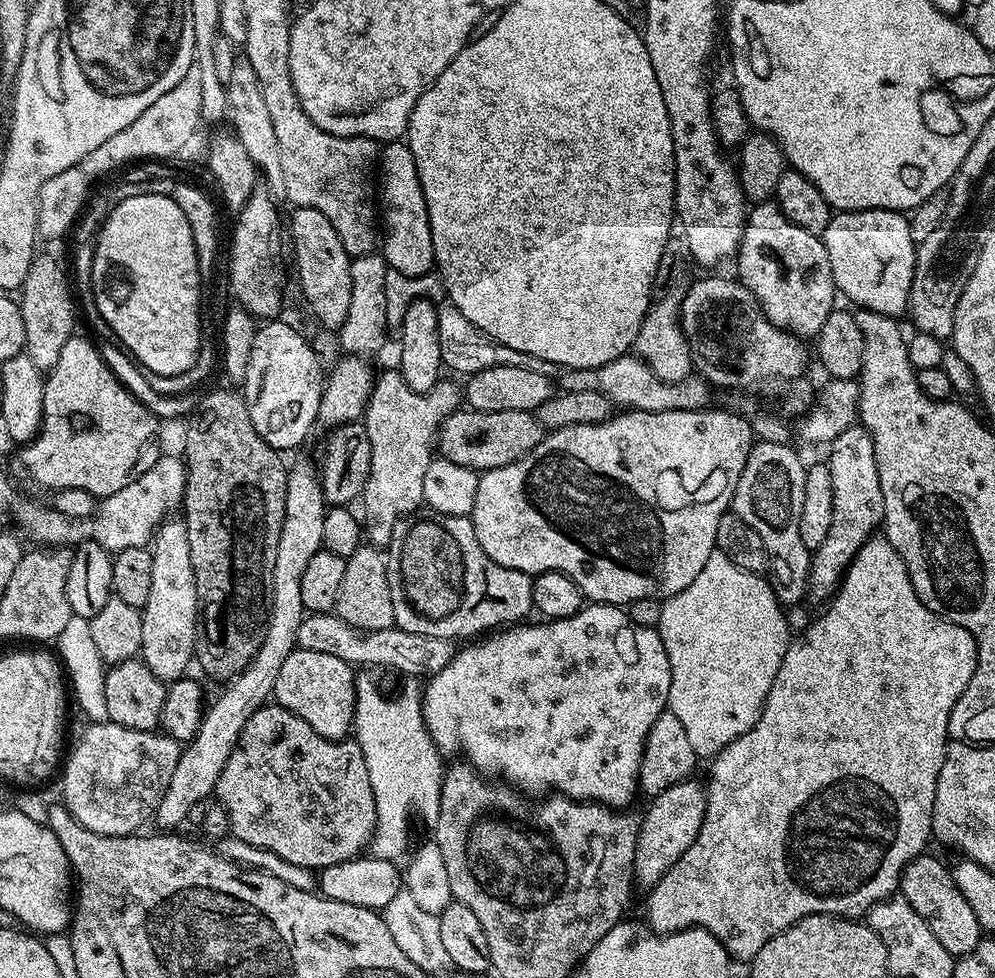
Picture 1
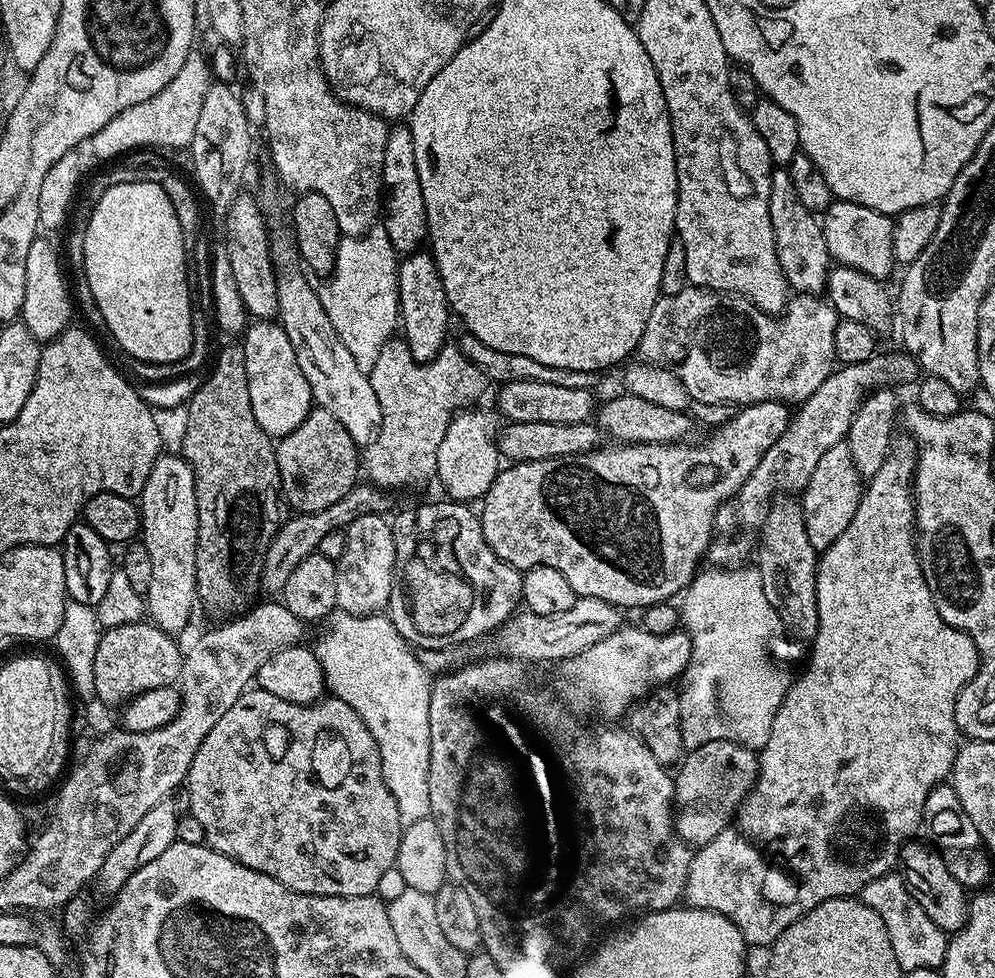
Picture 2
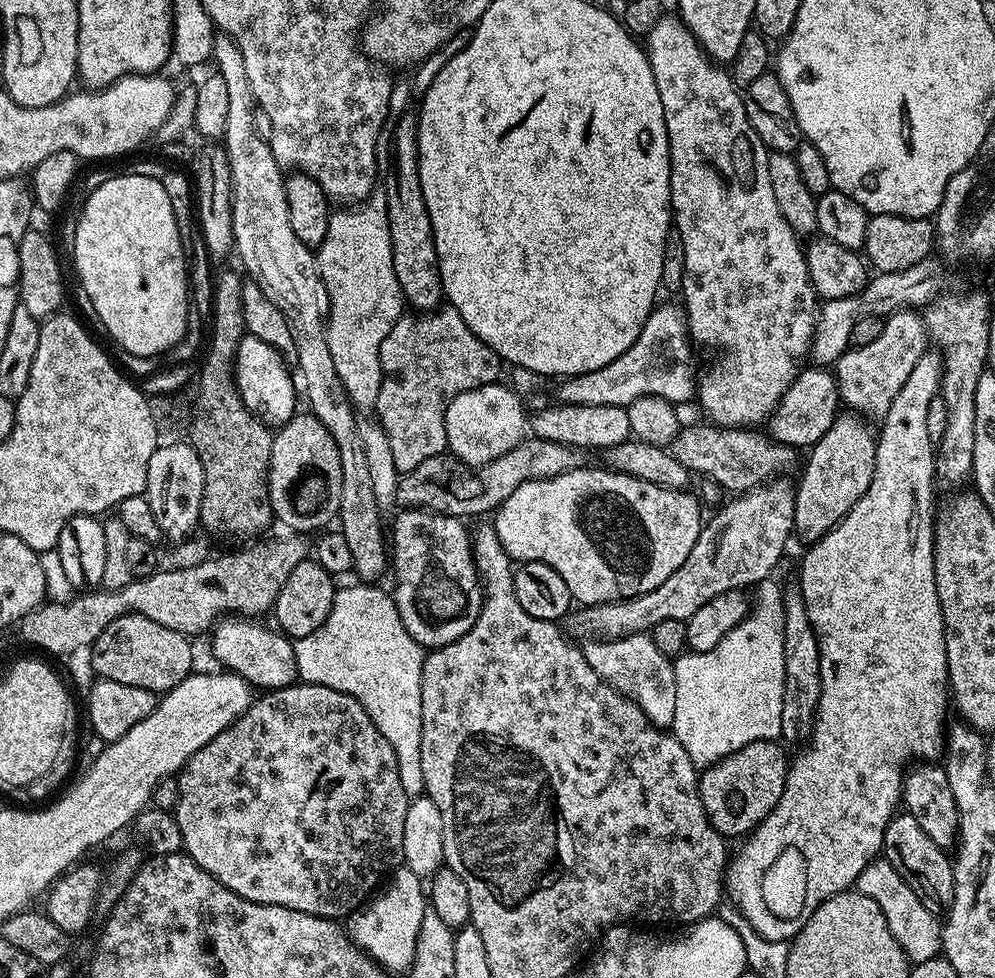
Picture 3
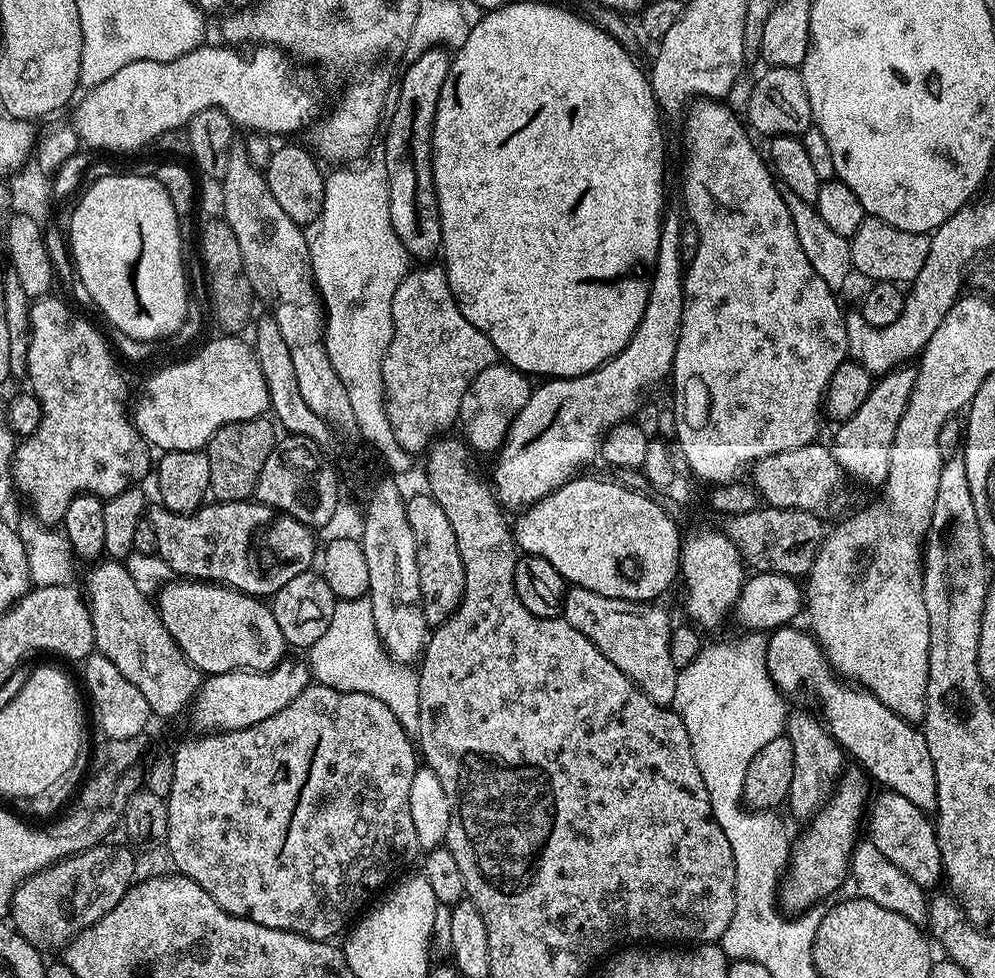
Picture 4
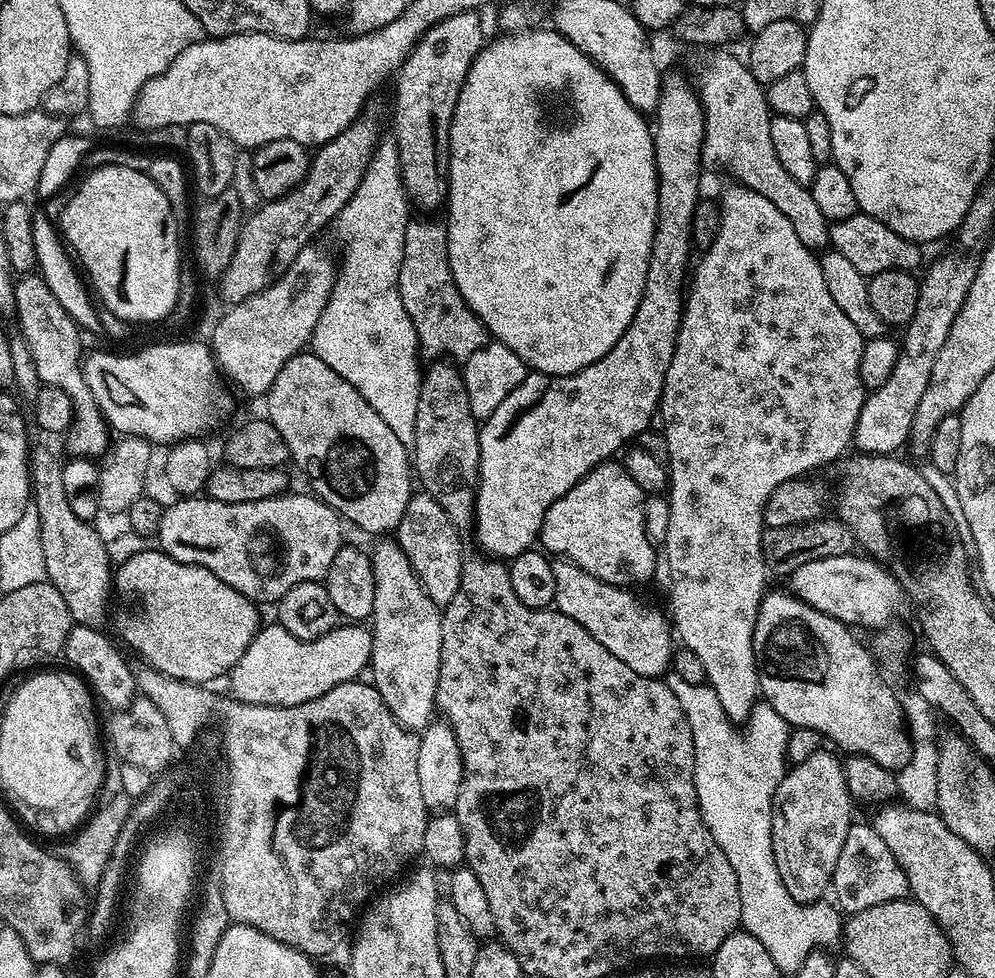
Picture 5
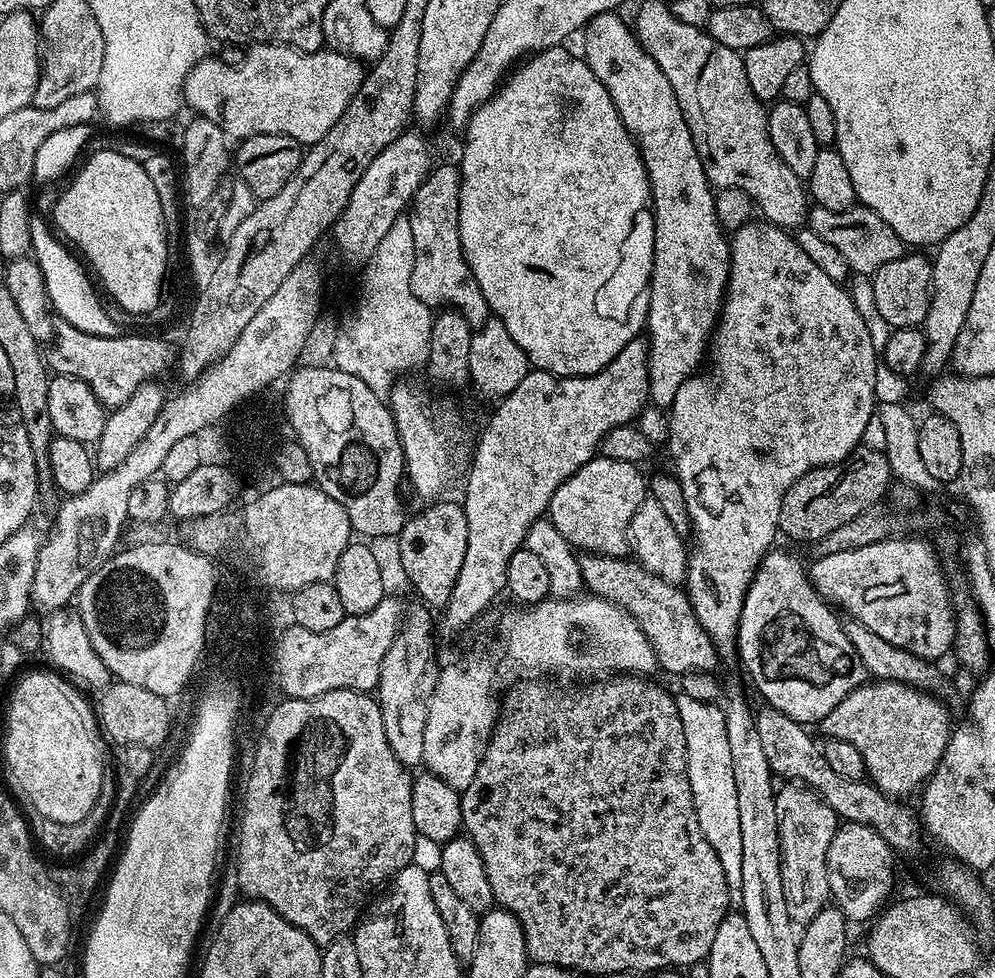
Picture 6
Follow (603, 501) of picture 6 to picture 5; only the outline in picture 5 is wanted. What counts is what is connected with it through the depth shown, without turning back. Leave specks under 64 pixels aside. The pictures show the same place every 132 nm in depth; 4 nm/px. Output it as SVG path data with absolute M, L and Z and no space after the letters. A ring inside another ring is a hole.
M623 463L599 464L573 488L566 490L566 494L562 494L562 498L558 498L558 502L554 502L550 510L546 510L540 527L539 543L544 543L542 548L545 553L577 564L582 570L586 570L586 574L594 574L594 578L607 584L644 584L656 572L656 556L658 560L657 545L656 548L652 545L652 540L648 537L648 528L644 525L644 500L645 492L640 489L638 482L634 482L634 478L630 478Z

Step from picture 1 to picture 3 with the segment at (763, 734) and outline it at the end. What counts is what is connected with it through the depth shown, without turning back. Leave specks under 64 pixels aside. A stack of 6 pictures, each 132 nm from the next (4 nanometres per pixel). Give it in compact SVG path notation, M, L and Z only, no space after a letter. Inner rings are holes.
M936 350L924 352L922 358L918 358L918 363L914 366L914 371L910 373L910 378L906 378L906 386L902 386L902 390L898 390L893 405L882 418L881 424L884 425L878 428L874 478L870 482L866 494L862 494L862 498L858 498L858 502L850 510L850 514L846 514L846 518L842 518L842 522L838 526L834 526L834 530L827 532L821 540L815 541L809 547L812 549L805 554L804 561L800 564L798 587L804 599L810 622L814 626L816 635L820 637L822 694L818 702L816 720L812 723L811 736L801 747L805 748L796 757L795 755L791 757L781 800L774 806L772 812L751 831L747 839L743 841L745 844L737 852L735 849L726 869L726 892L729 897L732 895L731 903L740 909L740 913L750 922L753 930L762 934L762 938L767 940L791 941L792 937L800 933L802 926L806 926L810 914L814 914L814 910L818 910L818 906L822 906L822 902L826 902L832 896L837 896L840 892L849 891L855 885L858 874L862 874L862 870L866 870L868 863L881 855L888 821L896 815L902 804L906 769L913 762L935 761L936 755L939 752L941 755L946 748L950 685L948 683L946 638L944 637L944 615L936 593L936 571L934 570L936 545L934 543L934 515L932 516L932 488L934 489L936 478L936 453L934 444L929 437L929 427L926 426L926 416L941 395L940 382L943 379L943 356Z

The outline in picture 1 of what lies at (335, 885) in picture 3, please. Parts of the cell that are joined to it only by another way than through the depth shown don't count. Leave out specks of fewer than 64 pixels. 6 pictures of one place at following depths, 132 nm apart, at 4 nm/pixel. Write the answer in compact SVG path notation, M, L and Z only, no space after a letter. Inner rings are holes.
M277 704L264 705L251 715L249 722L246 722L234 750L231 751L230 758L227 759L226 766L223 767L222 774L219 775L214 794L217 801L228 812L231 835L238 837L240 841L249 842L250 845L278 854L284 861L303 868L319 870L336 865L338 862L355 859L369 845L372 832L376 828L376 807L374 806L373 790L370 789L370 778L359 744L348 738L341 741L322 738L308 722L304 722L302 718L298 718L292 712Z

